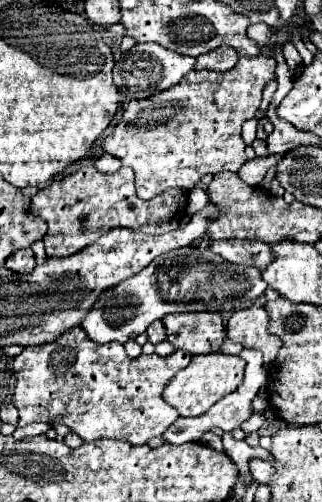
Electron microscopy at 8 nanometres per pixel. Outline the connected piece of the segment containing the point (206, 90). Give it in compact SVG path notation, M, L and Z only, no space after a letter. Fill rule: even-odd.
M241 56L239 62L229 72L213 72L213 70L191 70L181 84L167 88L165 92L157 92L157 96L131 100L125 108L121 120L103 140L103 150L123 162L123 166L133 168L137 196L143 200L151 200L153 196L165 192L167 188L185 188L193 190L201 176L217 174L223 170L237 172L245 156L245 142L241 138L241 126L245 120L251 120L261 104L261 92L265 82L273 80L275 60L271 56Z

